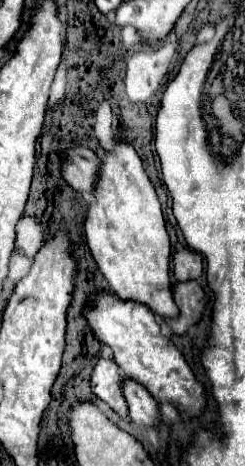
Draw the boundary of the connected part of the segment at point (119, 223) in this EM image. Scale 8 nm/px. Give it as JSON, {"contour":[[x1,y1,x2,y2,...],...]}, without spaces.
{"contour":[[115,139,113,149,105,149,101,165,99,157,81,145,71,145,65,153,59,153,59,159,65,183,69,183,79,193,93,191,95,203,91,203,87,209,85,237,95,263,99,265,115,295,121,299,145,303,161,317,177,315,177,307,171,299,171,245,165,231,165,219,161,213,161,203,143,171,137,151,125,139]]}

